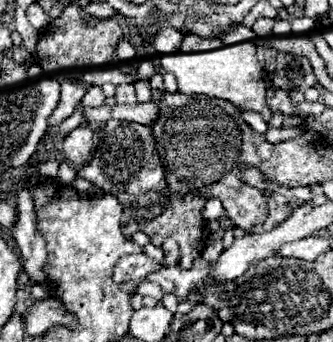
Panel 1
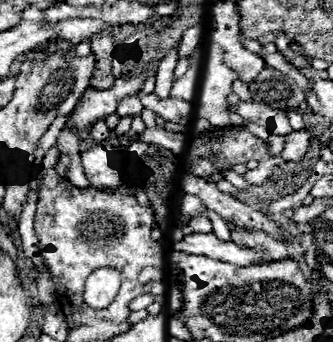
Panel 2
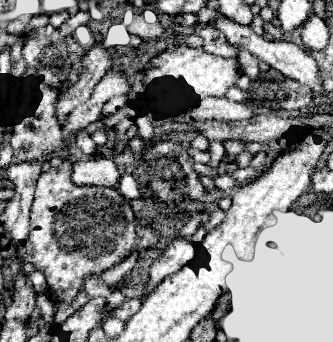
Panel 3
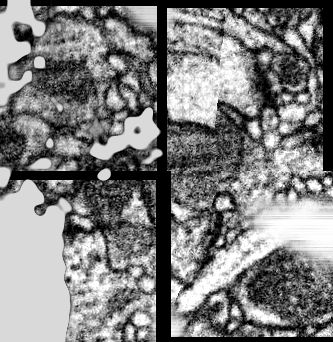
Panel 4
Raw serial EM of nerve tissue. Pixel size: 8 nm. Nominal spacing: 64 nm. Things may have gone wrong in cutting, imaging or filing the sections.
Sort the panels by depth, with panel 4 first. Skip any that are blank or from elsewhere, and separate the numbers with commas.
4, 1, 2, 3

